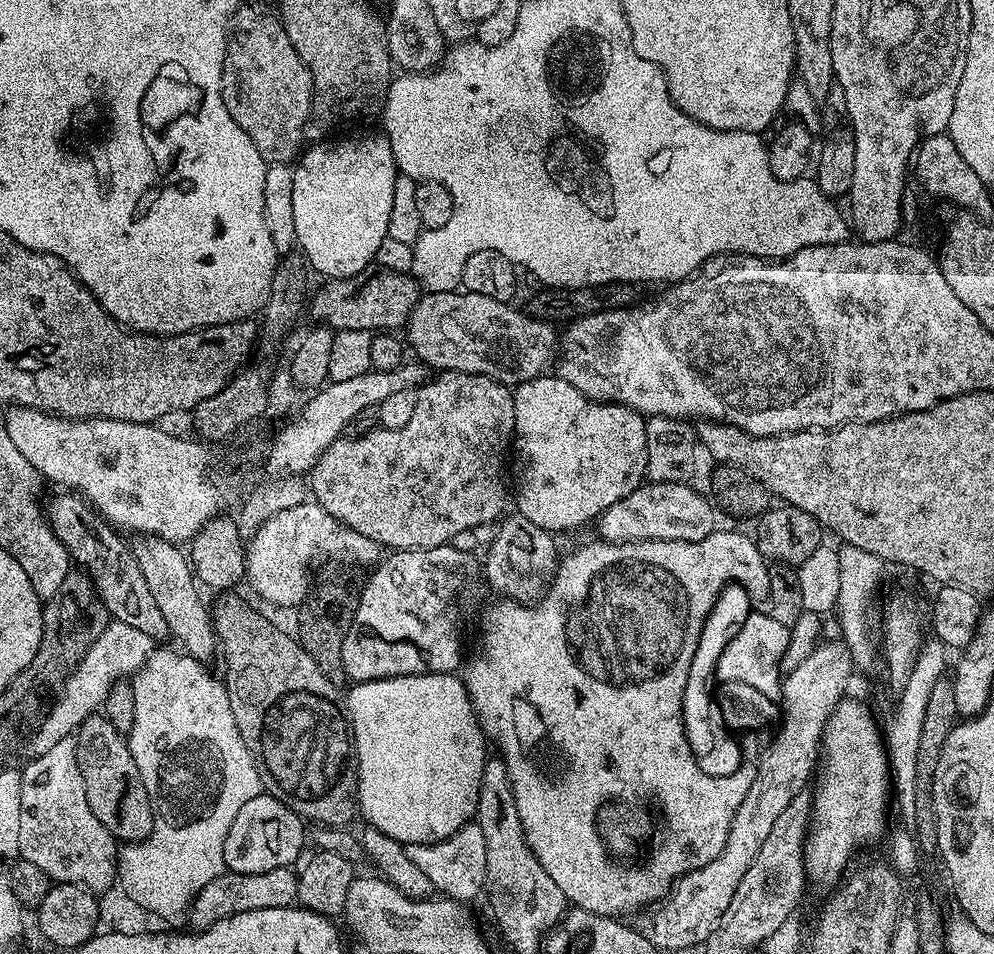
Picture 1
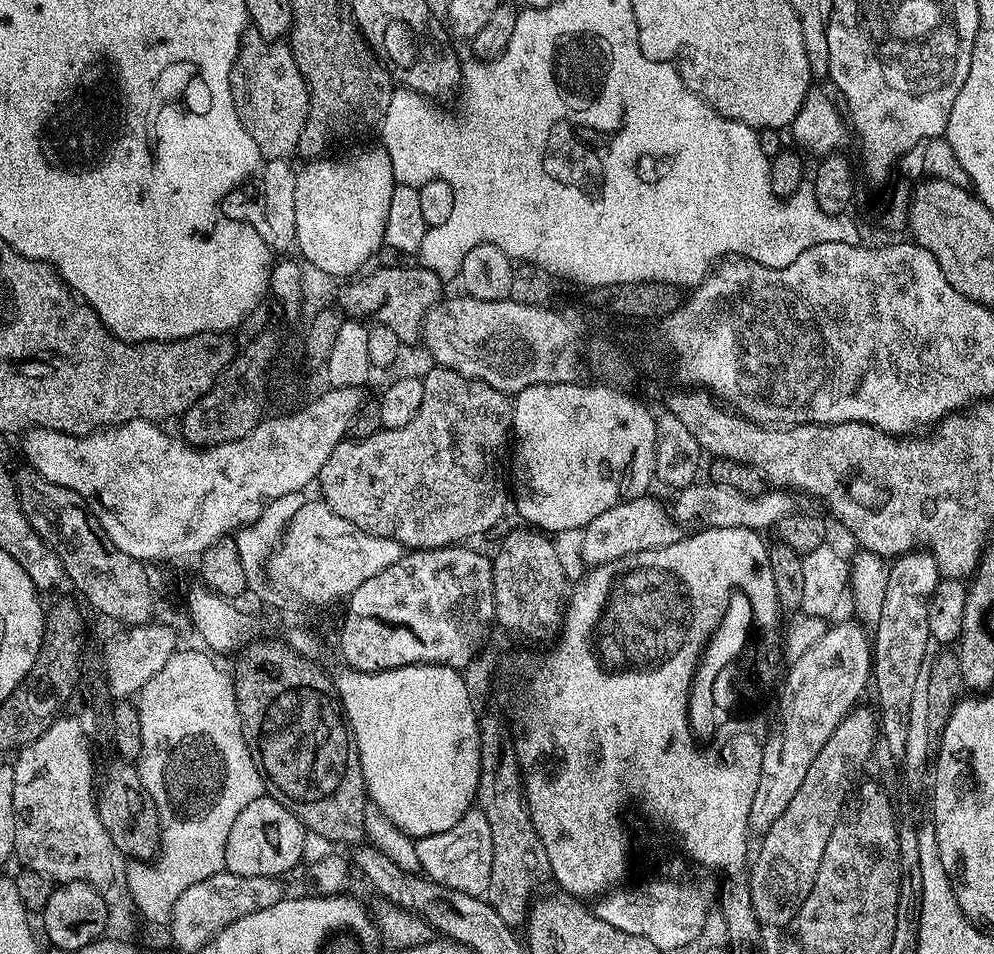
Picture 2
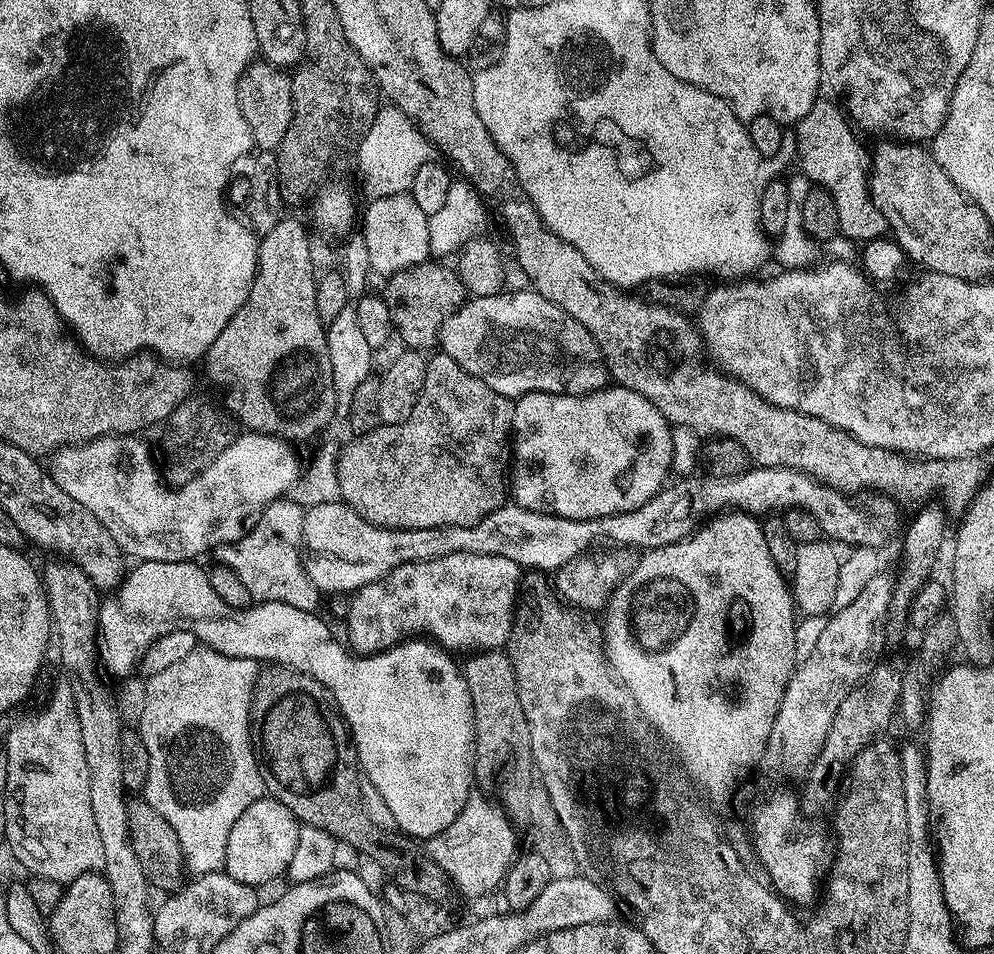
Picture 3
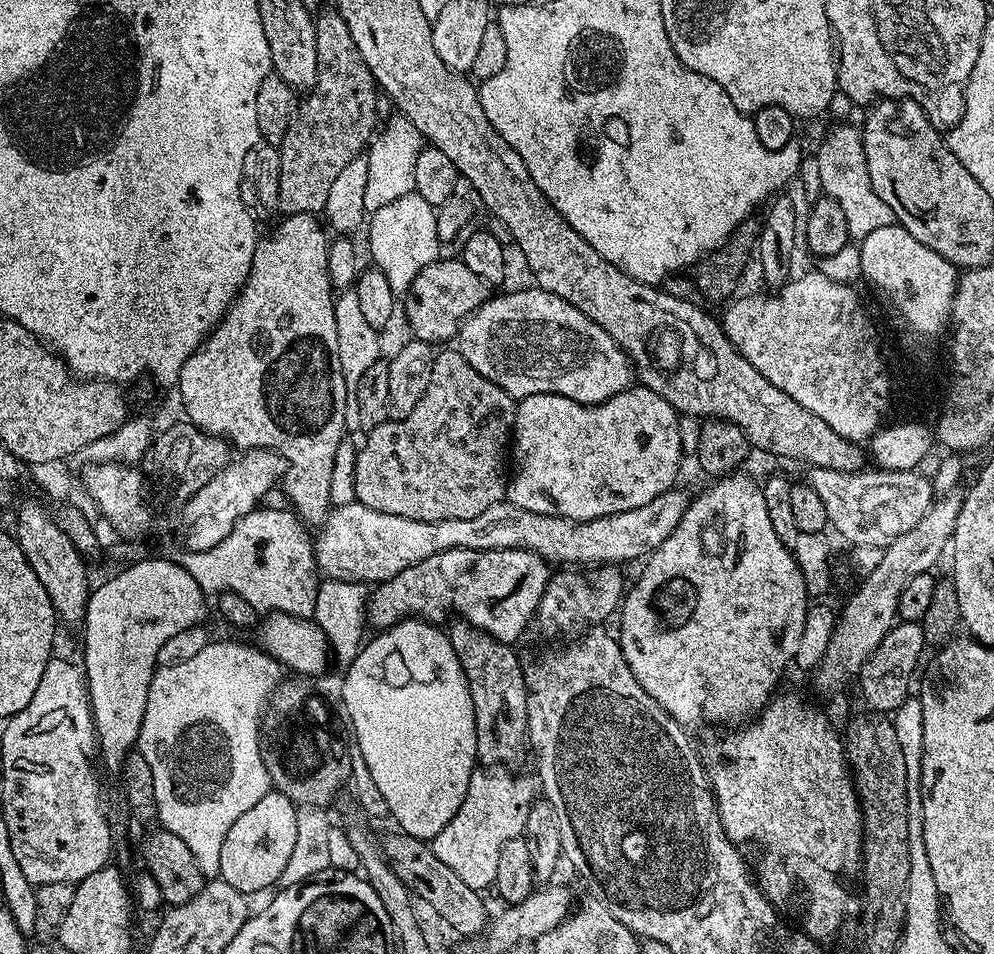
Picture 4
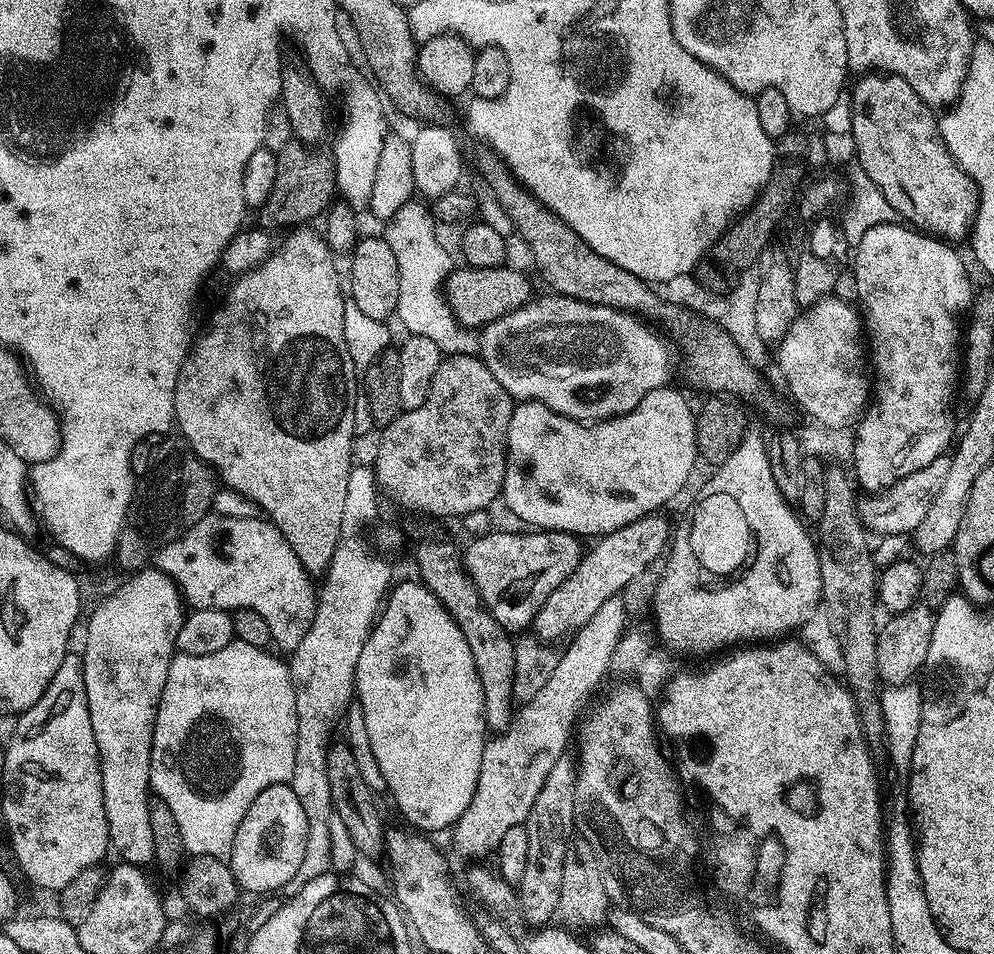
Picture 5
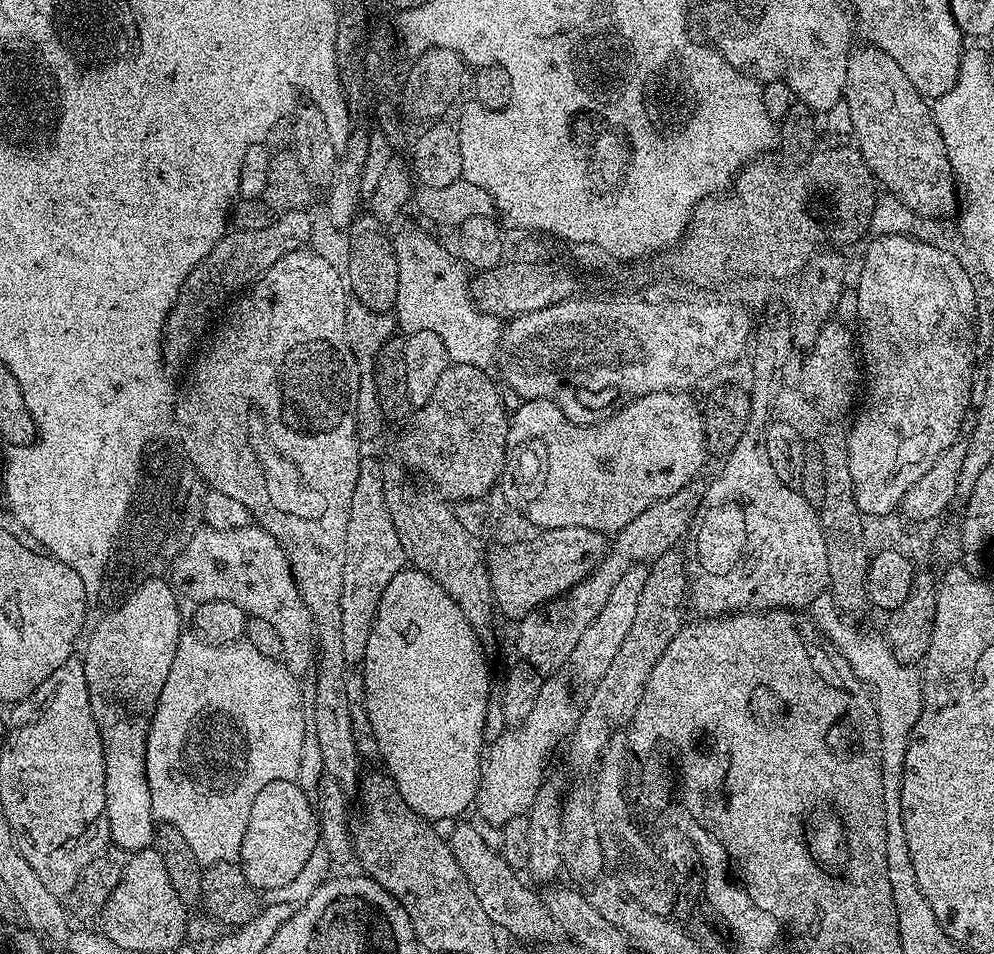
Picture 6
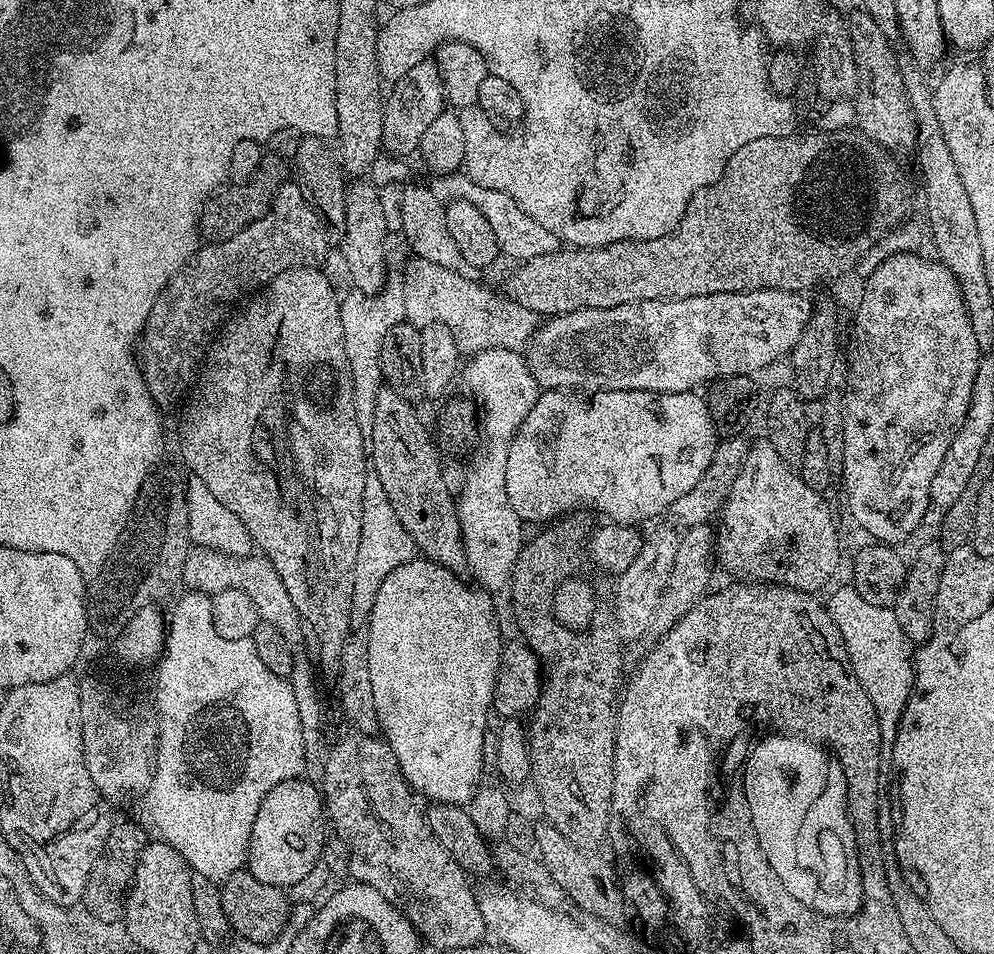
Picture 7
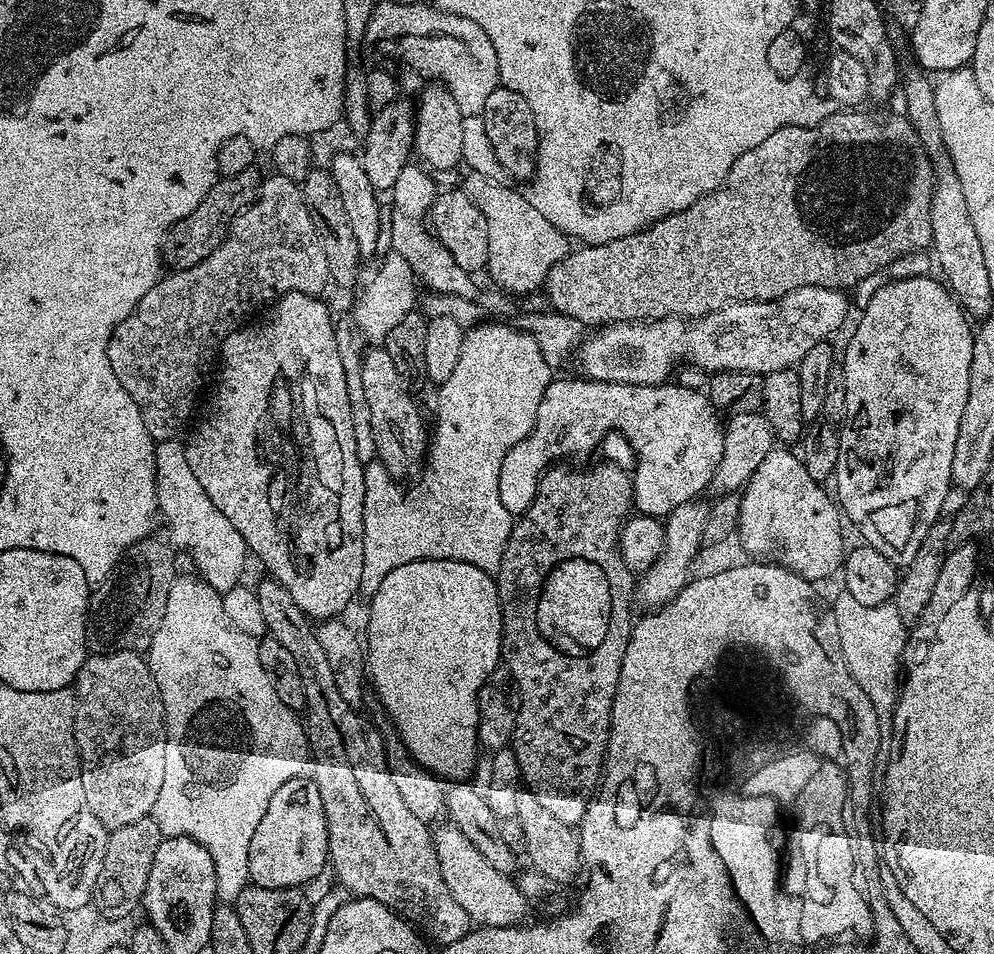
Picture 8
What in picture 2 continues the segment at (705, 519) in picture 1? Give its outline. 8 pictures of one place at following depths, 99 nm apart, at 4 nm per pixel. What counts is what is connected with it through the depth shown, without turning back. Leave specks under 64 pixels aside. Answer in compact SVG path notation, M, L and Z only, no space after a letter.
M651 495L639 496L637 500L624 502L606 510L606 514L598 514L594 522L590 522L582 530L584 536L580 540L580 556L588 566L613 564L629 556L637 556L651 548L665 548L682 538L682 531L666 516L662 505L651 500Z

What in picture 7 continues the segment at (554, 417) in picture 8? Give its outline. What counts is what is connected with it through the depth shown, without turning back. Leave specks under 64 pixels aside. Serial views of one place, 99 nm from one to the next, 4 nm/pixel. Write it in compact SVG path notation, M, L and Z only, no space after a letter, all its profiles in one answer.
M544 390L541 391L539 398L534 402L534 407L530 409L530 414L526 414L526 422L522 422L522 426L518 426L518 430L514 434L512 439L512 445L508 451L508 457L506 458L506 498L510 498L510 506L514 506L514 510L520 516L521 521L529 522L533 520L534 523L543 525L545 522L556 522L564 516L567 512L580 512L585 508L588 512L601 512L604 515L605 521L613 524L630 524L633 526L640 526L643 520L652 520L655 516L660 516L663 512L667 513L675 504L678 498L682 498L682 494L687 494L689 490L694 490L694 486L698 486L698 482L702 478L702 474L706 474L706 470L710 466L710 462L714 458L716 453L716 446L718 443L718 433L714 422L710 418L710 410L708 409L707 399L699 391L693 390L690 392L635 392L634 390L622 390L621 392L597 392L595 395L588 398L577 398L575 395L569 394L564 390Z

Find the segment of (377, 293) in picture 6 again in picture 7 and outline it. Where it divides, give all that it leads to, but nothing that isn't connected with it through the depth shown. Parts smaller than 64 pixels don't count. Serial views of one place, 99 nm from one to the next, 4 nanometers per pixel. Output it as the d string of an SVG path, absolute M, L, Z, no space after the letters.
M357 181L347 187L346 218L340 230L342 238L341 256L346 260L349 270L349 283L358 292L372 295L384 288L388 277L386 270L386 214L383 213L379 189L373 183Z

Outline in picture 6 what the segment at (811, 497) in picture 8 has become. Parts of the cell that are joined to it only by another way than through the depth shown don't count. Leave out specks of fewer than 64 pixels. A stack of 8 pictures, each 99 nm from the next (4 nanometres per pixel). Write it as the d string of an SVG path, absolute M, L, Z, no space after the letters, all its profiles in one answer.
M750 402L750 422L746 422L746 430L742 433L742 439L739 440L738 446L734 446L731 456L727 457L723 461L724 469L717 474L713 480L710 480L708 486L712 493L716 493L716 496L734 496L734 498L740 498L742 502L746 502L746 520L748 520L748 528L750 528L750 538L756 538L756 560L754 562L748 562L744 568L736 570L736 574L730 574L728 576L728 584L724 586L724 594L710 594L712 596L718 596L714 600L710 600L708 604L704 604L705 617L716 617L723 616L729 613L737 612L771 612L774 608L791 608L793 610L804 610L807 609L814 602L814 598L825 595L829 591L830 585L828 583L828 571L830 570L830 562L826 562L826 538L822 534L822 526L820 525L820 513L817 505L814 505L808 501L800 488L791 488L786 486L786 483L782 482L776 471L773 469L773 463L770 462L770 457L767 453L766 438L768 427L774 420L768 417L768 408L760 408L760 404L753 404Z

